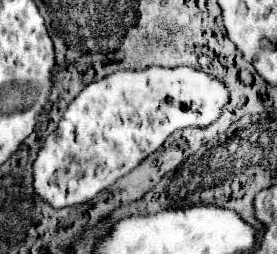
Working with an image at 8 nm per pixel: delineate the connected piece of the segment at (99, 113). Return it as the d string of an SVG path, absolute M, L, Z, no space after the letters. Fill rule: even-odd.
M150 66L146 70L120 70L102 80L96 80L74 98L74 102L64 112L58 128L46 138L44 146L40 148L34 162L34 190L54 208L90 202L98 192L106 190L118 178L132 172L152 152L156 152L176 130L188 126L206 128L208 124L218 120L228 100L228 88L220 78L202 70L194 70L190 66Z

